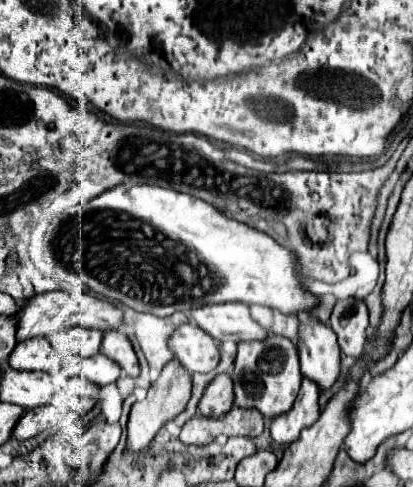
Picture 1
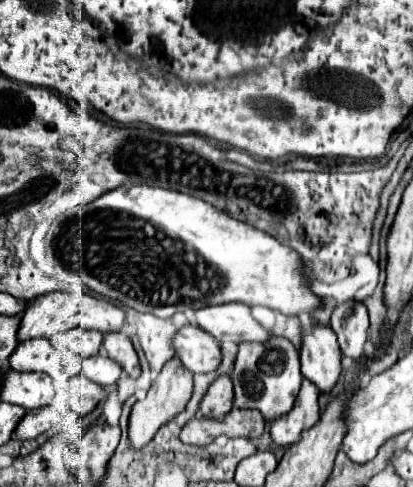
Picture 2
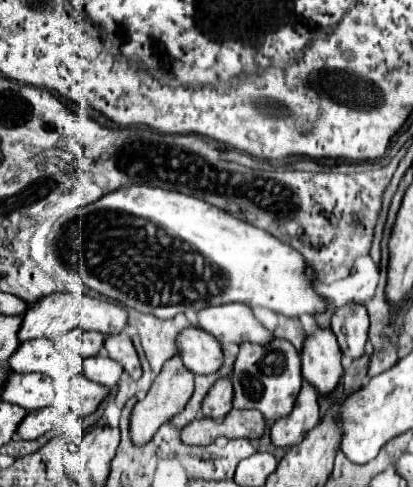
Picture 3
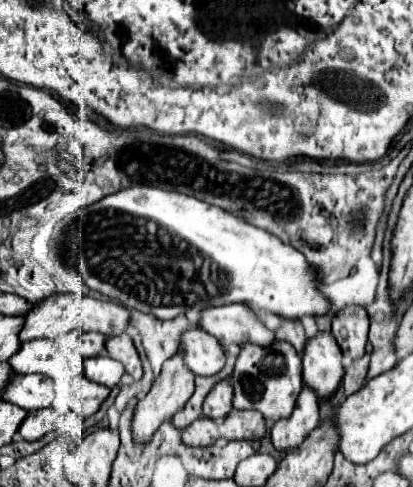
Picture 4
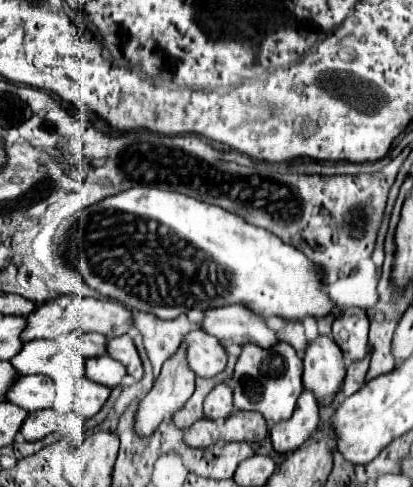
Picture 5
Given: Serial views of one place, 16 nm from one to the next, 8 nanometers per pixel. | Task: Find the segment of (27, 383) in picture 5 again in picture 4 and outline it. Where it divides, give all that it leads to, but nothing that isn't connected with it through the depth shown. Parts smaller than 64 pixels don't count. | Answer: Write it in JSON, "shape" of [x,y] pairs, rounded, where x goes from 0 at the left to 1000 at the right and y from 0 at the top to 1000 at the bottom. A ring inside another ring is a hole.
{"shape":[[[39,768],[10,809],[10,821],[68,846],[121,838],[131,821],[131,789],[107,768]]]}

